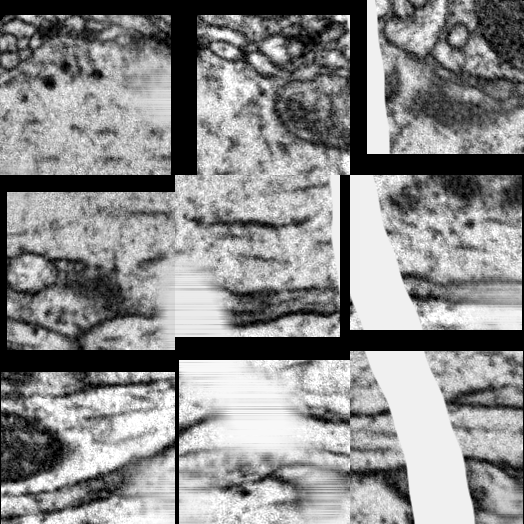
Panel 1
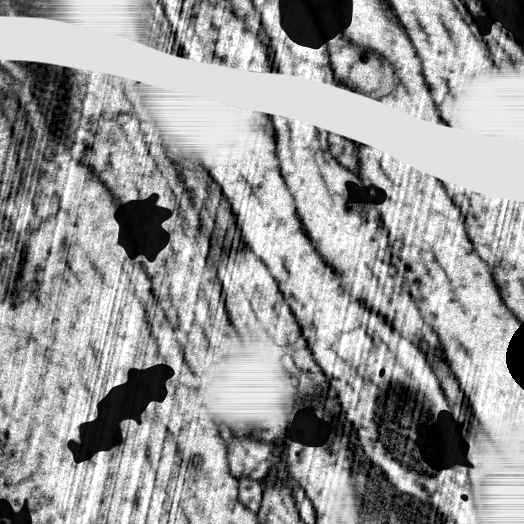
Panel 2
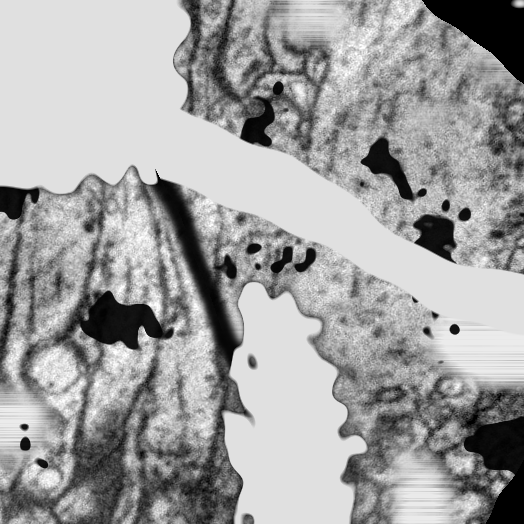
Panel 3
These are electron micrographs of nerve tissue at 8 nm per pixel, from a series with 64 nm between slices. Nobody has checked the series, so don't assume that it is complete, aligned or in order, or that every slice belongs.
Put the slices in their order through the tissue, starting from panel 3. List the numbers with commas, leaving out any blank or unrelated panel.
3, 2, 1

